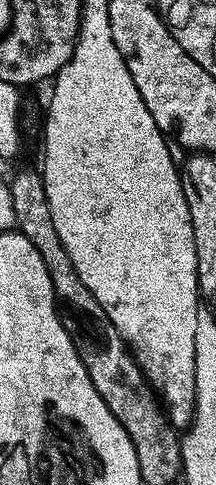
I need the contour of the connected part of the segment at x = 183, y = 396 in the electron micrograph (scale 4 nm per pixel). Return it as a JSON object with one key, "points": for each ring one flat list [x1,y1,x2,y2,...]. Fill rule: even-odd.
{"points":[[107,21,100,23,81,22,80,39,74,49,74,57,63,67,54,80,56,88,52,91,52,104,48,107,48,124,44,127,44,188,50,201,50,214,54,217,54,225,58,228,58,237,62,237,62,245,66,245,66,253,70,253,70,261,74,261,74,269,78,269,78,277,86,284,86,289,94,293,98,305,106,309,106,317,118,329,132,352,136,363,144,371,148,384,156,392,170,422,177,432,187,432,196,416,196,378,198,377,198,361,196,338,200,335,200,286,198,285,198,257,194,245,194,225,190,221,190,205,186,201,184,180,178,163,172,160,173,148,169,140,158,129,154,117,150,117,150,109,146,109,146,101,142,101,142,93,138,93,138,85,134,85,134,77,130,77,130,69,126,69,126,61,122,61,122,53,118,53,118,45,114,45,114,32]]}

